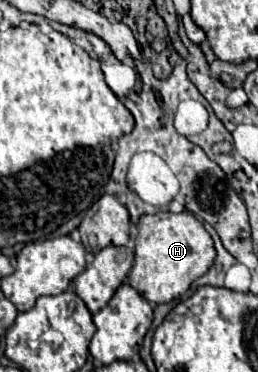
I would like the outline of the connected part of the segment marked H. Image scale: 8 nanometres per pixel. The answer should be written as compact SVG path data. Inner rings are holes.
M146 214L138 220L138 230L136 258L128 274L128 282L152 304L178 300L190 288L190 284L204 276L214 264L214 240L206 232L202 222L196 220L192 214Z

